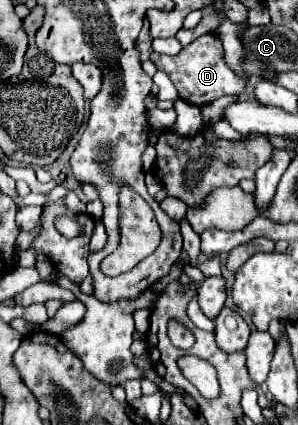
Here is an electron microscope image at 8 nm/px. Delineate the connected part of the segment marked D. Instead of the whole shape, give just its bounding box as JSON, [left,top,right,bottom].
[150,33,248,107]

